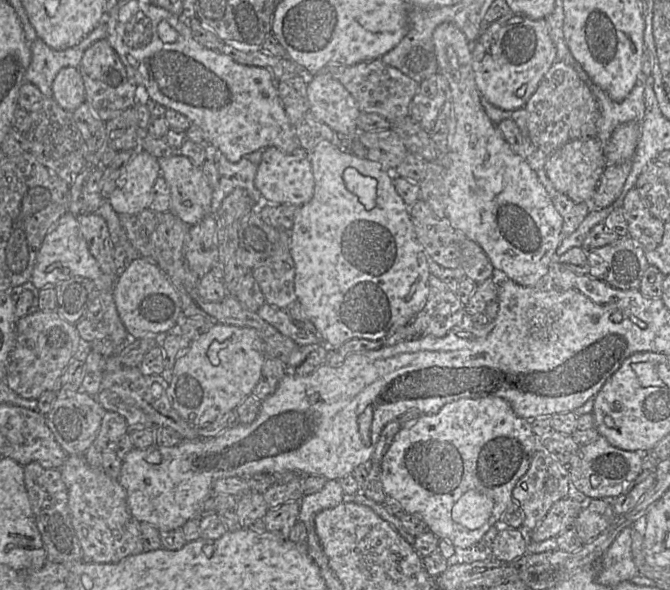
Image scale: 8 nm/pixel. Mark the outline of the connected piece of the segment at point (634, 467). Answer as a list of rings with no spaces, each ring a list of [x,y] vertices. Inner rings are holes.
[[[600,435],[593,442],[580,446],[572,456],[568,464],[570,480],[587,498],[618,497],[643,471],[642,460],[643,455],[640,452],[626,451],[615,447],[608,442],[606,437]],[[592,476],[601,479],[599,487],[592,486]]]

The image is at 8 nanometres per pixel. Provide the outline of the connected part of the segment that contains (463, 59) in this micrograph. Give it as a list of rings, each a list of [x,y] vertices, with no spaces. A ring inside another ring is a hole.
[[[450,22],[434,29],[432,41],[438,72],[448,81],[453,108],[449,167],[444,170],[446,218],[483,249],[495,271],[521,286],[532,286],[557,258],[563,219],[535,171],[513,152],[481,105],[472,68],[472,43]]]

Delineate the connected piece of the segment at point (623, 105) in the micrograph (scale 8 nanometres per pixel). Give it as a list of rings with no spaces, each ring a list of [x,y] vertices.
[[[575,63],[574,68],[596,99],[599,109],[597,138],[602,145],[608,142],[611,134],[620,124],[629,121],[636,121],[641,124],[645,112],[644,91],[647,80],[645,74],[639,73],[637,82],[626,99],[615,102],[600,86],[592,81],[579,63]]]

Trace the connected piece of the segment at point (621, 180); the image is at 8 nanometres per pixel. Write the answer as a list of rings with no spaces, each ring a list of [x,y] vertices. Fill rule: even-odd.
[[[632,162],[606,166],[591,200],[591,208],[606,208],[617,200],[621,195],[631,167]]]

